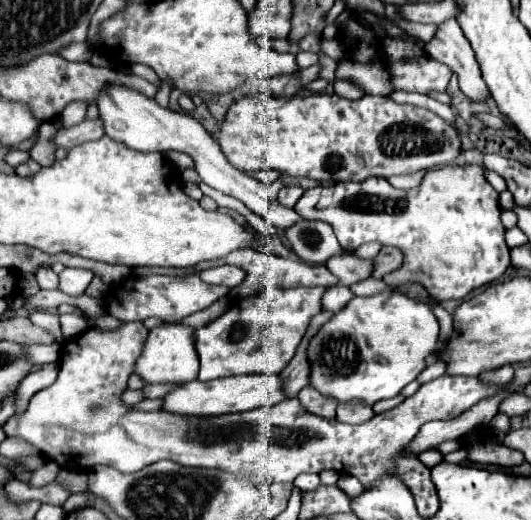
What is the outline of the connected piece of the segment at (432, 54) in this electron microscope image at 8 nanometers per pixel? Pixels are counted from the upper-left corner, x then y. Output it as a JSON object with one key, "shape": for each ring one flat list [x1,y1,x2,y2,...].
{"shape":[[445,20,439,24,435,36,425,44,425,52,429,58,449,66,459,76,459,86,471,100,483,102,489,98,489,90,481,80,473,50,467,44,457,20]]}

